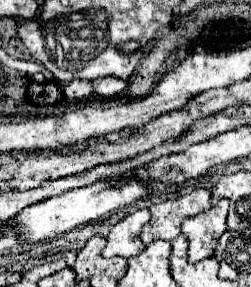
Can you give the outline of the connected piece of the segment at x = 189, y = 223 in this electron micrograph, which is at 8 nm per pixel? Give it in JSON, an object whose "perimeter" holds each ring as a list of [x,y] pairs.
{"perimeter":[[[221,199],[221,203],[217,203],[209,211],[187,217],[183,221],[181,231],[189,241],[189,251],[187,251],[189,263],[215,255],[219,237],[227,231],[227,225],[225,225],[227,209],[229,209],[229,201]]]}

